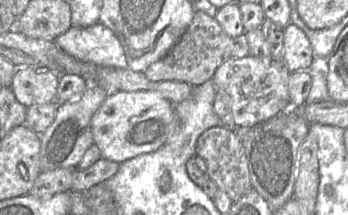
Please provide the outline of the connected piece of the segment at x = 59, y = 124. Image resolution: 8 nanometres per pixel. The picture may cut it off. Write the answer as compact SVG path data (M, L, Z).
M89 85L85 92L72 100L59 103L53 123L40 135L41 172L59 168L76 168L85 151L93 144L91 118L109 93L99 85Z

